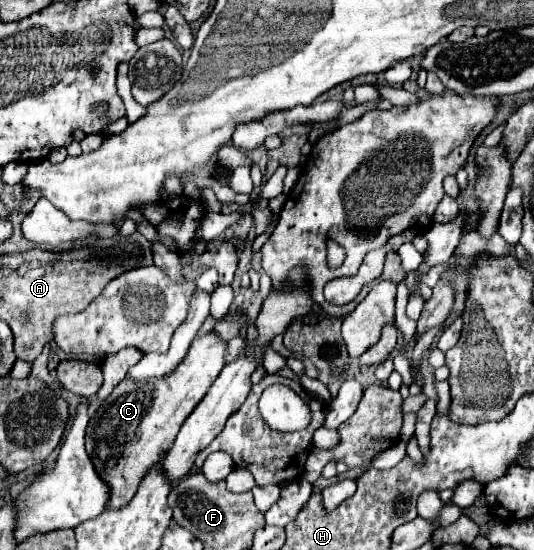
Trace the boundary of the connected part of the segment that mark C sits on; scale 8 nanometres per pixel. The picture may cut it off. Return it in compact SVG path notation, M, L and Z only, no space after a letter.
M208 333L194 339L184 361L160 379L124 379L96 409L86 429L86 453L94 463L96 473L110 487L108 509L122 509L132 501L140 481L172 447L180 425L204 399L214 379L224 367L226 343Z

